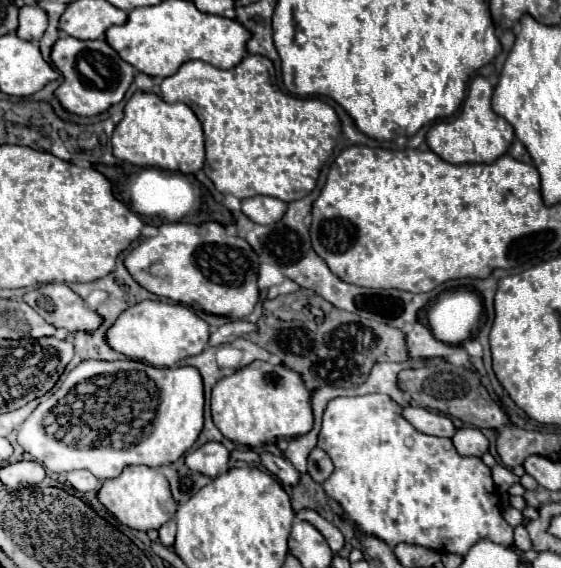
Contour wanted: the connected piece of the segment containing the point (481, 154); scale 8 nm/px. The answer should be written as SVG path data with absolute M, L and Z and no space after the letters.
M481 75L475 77L469 85L469 93L463 103L463 115L459 113L457 117L435 123L429 129L427 133L429 149L451 165L463 165L463 163L487 163L489 165L491 161L497 161L501 155L505 155L515 135L513 135L513 127L503 117L493 113L491 97L493 97L491 83Z

